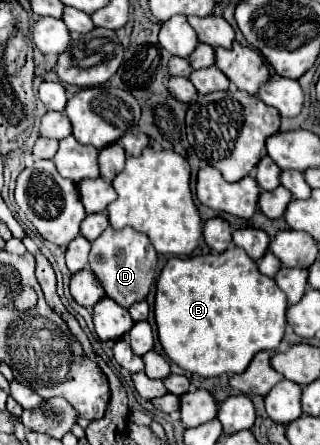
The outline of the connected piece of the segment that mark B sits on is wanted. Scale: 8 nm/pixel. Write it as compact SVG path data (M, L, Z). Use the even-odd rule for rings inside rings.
M238 247L224 253L208 253L198 257L172 257L162 269L156 283L156 327L158 339L166 355L190 373L202 377L218 377L222 373L242 373L252 357L264 349L278 349L286 329L286 295L274 279L262 275L258 265Z

